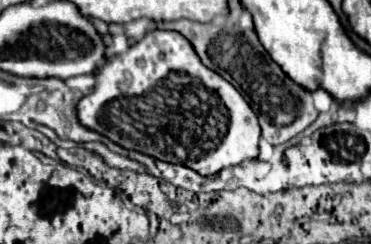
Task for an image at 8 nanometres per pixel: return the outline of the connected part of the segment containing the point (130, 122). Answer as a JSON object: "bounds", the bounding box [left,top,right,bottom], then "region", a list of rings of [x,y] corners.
{"bounds":[76,30,260,176],"region":[[[152,30],[126,52],[104,60],[102,68],[96,72],[94,86],[78,102],[76,116],[84,128],[106,136],[126,150],[136,150],[170,164],[184,164],[200,176],[214,176],[222,168],[258,156],[260,126],[250,104],[218,72],[206,68],[192,44],[172,30]]]}

